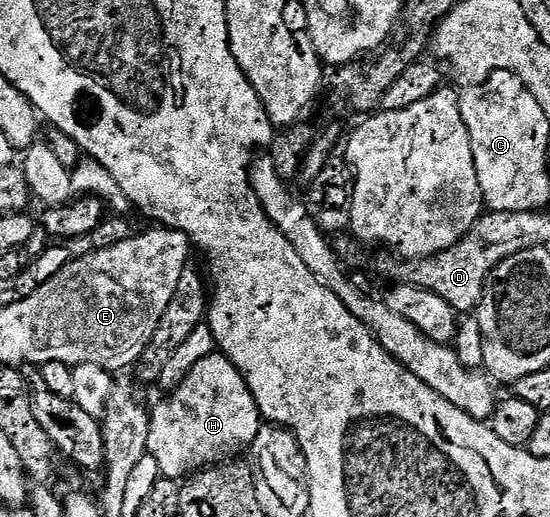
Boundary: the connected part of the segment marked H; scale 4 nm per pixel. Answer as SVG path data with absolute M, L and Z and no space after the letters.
M213 351L209 357L193 363L192 370L165 401L151 406L146 453L158 461L161 478L184 479L248 447L261 424L260 408L243 375L223 353Z

